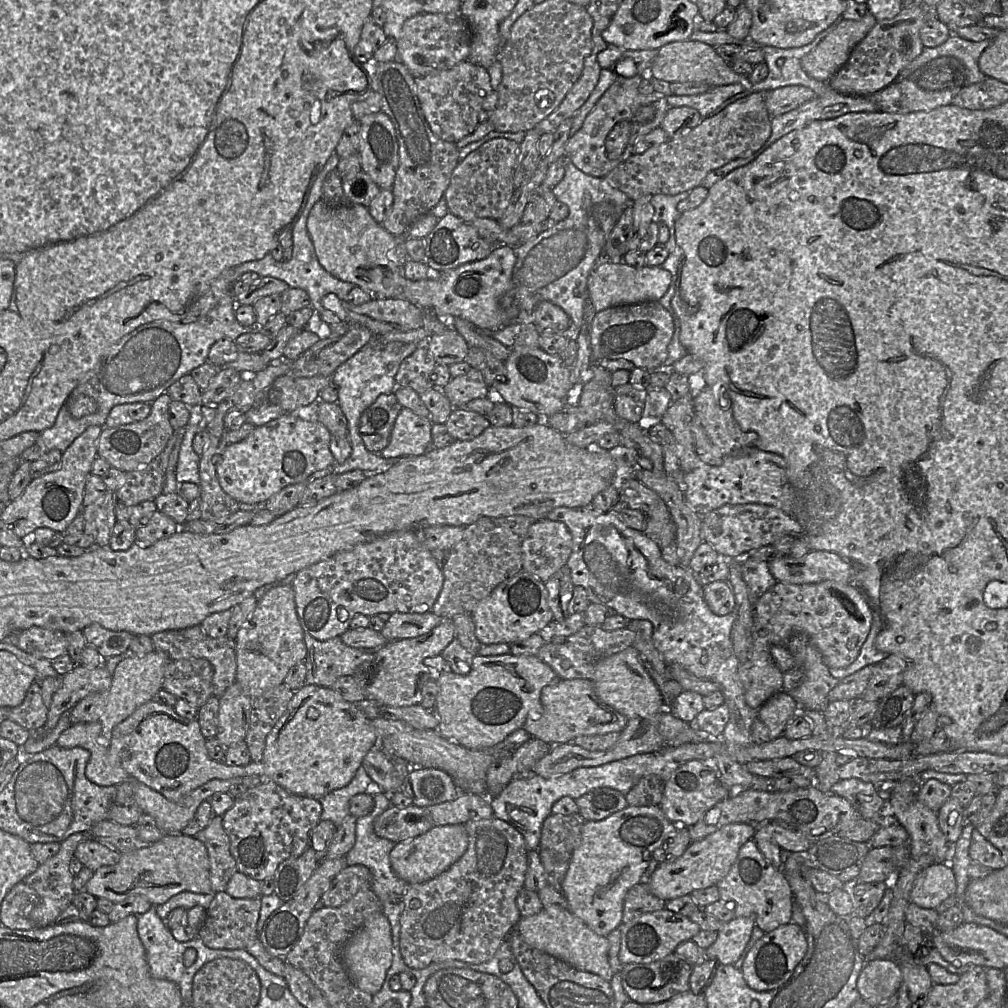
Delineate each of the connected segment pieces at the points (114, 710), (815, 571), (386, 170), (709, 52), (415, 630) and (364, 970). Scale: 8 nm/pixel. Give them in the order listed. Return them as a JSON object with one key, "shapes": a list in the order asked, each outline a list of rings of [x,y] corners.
{"shapes":[[[[152,651],[145,656],[138,657],[129,654],[118,663],[112,673],[112,682],[105,692],[91,693],[70,709],[72,724],[80,722],[99,722],[101,734],[110,740],[113,728],[131,715],[142,703],[152,700],[154,694],[162,689],[164,670],[173,660],[161,651]]],[[[810,550],[802,557],[784,556],[768,562],[777,582],[816,584],[830,580],[851,584],[852,566],[839,555],[829,551]]],[[[383,112],[360,120],[361,167],[381,189],[392,189],[399,166],[399,145],[391,119]]],[[[691,39],[675,41],[665,44],[657,50],[657,55],[649,68],[650,78],[656,78],[669,83],[698,82],[711,87],[743,83],[748,78],[733,72],[730,64],[727,64],[715,51],[715,48]]],[[[397,612],[390,615],[380,633],[388,642],[416,638],[430,632],[442,620],[432,612]]],[[[380,911],[370,915],[349,938],[343,953],[346,971],[356,987],[372,996],[380,991],[392,963],[392,933],[386,915]]]]}

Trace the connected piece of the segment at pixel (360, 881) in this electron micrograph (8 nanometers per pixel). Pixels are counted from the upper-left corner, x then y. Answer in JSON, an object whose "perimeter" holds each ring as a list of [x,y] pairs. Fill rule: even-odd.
{"perimeter":[[[363,865],[347,866],[331,881],[321,897],[326,907],[338,907],[352,898],[358,891],[371,888],[372,874]]]}

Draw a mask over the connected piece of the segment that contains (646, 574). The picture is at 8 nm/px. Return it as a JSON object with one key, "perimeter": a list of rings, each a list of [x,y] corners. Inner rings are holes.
{"perimeter":[[[557,507],[551,510],[546,518],[552,521],[560,521],[566,524],[572,535],[572,552],[567,561],[567,566],[570,569],[571,579],[575,586],[581,586],[587,591],[588,600],[591,603],[603,604],[609,608],[615,610],[618,615],[625,617],[629,620],[647,620],[652,623],[653,632],[652,632],[652,640],[653,645],[656,650],[663,657],[664,661],[667,664],[677,663],[681,665],[688,672],[693,674],[699,679],[707,679],[714,683],[716,683],[721,693],[725,699],[725,705],[727,705],[730,712],[730,719],[724,729],[724,732],[721,736],[721,740],[725,743],[725,745],[738,745],[738,746],[748,746],[750,744],[754,744],[751,741],[751,726],[754,720],[757,718],[757,710],[751,708],[747,705],[744,696],[744,688],[743,684],[738,676],[738,666],[739,660],[734,654],[733,644],[731,640],[731,630],[734,623],[734,616],[731,613],[723,616],[719,616],[714,614],[704,599],[703,587],[697,580],[696,574],[694,574],[689,568],[682,567],[680,565],[671,565],[667,563],[661,555],[661,547],[645,532],[640,532],[635,529],[628,527],[620,518],[616,511],[604,512],[597,511],[592,507],[577,507],[577,508],[569,508],[569,507]]]}

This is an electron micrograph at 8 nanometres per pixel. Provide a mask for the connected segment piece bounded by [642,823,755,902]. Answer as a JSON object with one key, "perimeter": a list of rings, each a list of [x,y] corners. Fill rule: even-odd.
{"perimeter":[[[732,823],[732,824],[728,824],[723,826],[722,828],[720,828],[719,830],[717,830],[716,832],[706,836],[705,838],[692,842],[691,845],[686,849],[686,851],[676,860],[669,862],[669,863],[663,863],[663,864],[659,864],[657,866],[657,868],[655,869],[654,873],[651,875],[651,877],[647,880],[647,881],[642,881],[642,882],[647,882],[650,891],[658,898],[664,900],[664,901],[670,901],[672,899],[678,898],[678,897],[682,897],[685,895],[690,895],[692,892],[697,891],[697,890],[701,890],[701,889],[706,889],[709,888],[711,886],[717,886],[717,884],[723,880],[727,874],[729,873],[729,871],[731,870],[733,864],[735,863],[737,857],[738,857],[738,853],[740,848],[749,840],[752,840],[754,838],[755,835],[755,829],[753,827],[753,825],[748,824],[748,823]]]}

